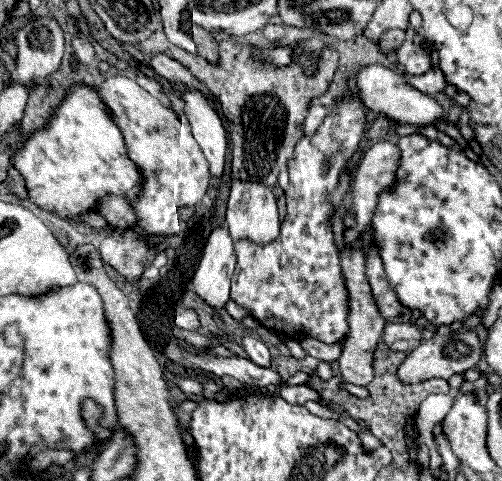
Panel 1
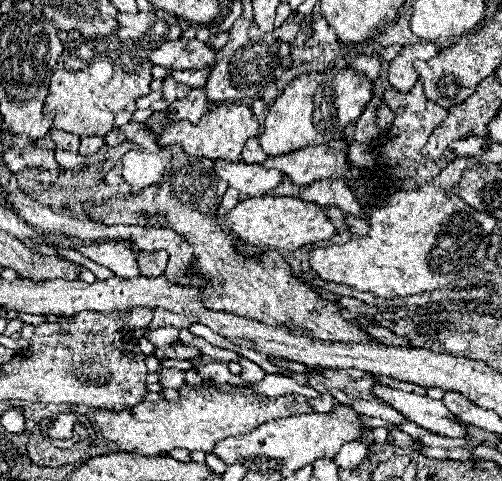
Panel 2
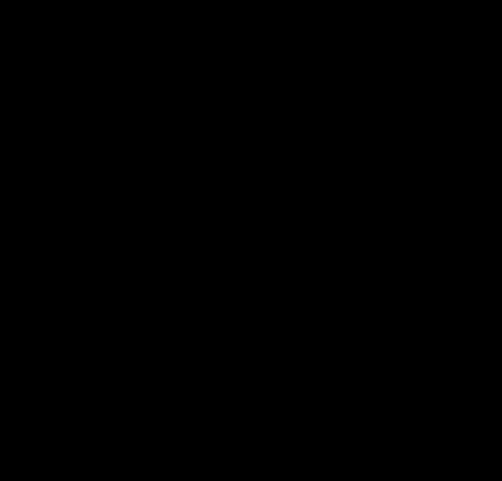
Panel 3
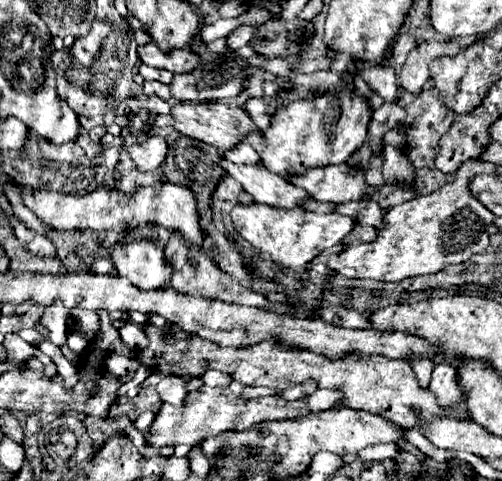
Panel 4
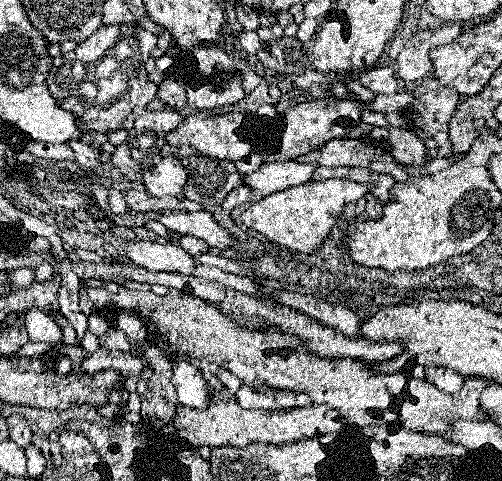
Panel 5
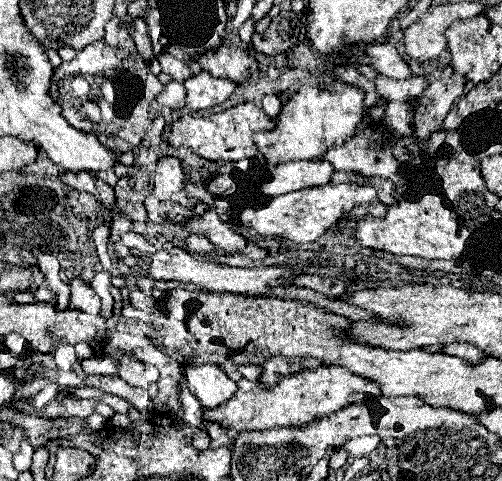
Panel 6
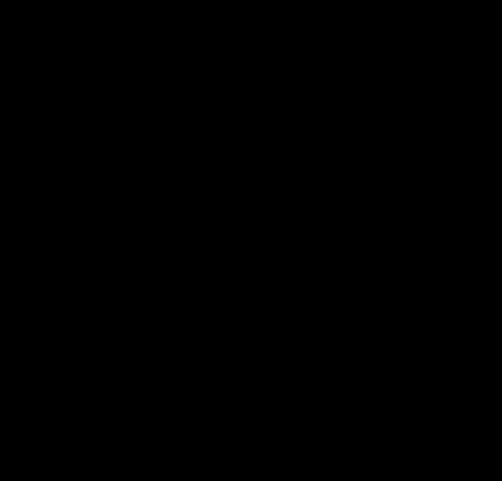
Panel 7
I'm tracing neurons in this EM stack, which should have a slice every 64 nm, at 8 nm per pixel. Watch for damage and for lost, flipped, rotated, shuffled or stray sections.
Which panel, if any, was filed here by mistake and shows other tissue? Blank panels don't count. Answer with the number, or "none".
1

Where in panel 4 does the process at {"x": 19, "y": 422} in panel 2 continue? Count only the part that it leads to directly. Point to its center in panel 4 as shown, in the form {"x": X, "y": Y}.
{"x": 11, "y": 454}

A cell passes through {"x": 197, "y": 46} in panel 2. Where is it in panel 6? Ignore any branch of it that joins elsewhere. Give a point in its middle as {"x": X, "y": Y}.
{"x": 228, "y": 62}

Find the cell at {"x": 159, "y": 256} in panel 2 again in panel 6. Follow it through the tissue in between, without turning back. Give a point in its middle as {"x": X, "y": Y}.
{"x": 198, "y": 244}

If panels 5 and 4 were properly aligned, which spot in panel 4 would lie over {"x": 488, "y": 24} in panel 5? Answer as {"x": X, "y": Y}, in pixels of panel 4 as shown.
{"x": 492, "y": 37}

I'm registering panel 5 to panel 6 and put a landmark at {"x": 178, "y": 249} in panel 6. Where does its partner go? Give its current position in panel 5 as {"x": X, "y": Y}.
{"x": 180, "y": 247}

